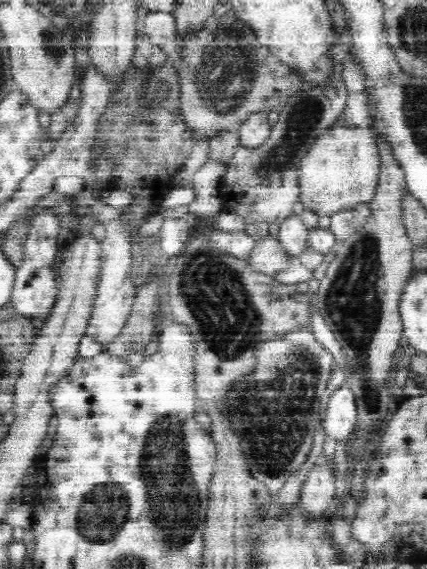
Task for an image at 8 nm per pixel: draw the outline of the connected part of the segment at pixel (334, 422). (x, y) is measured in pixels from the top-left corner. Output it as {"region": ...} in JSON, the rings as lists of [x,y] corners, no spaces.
{"region":[[[348,382],[332,394],[327,404],[323,429],[325,434],[336,441],[347,439],[353,427],[359,420],[357,411],[357,400],[354,391]]]}

